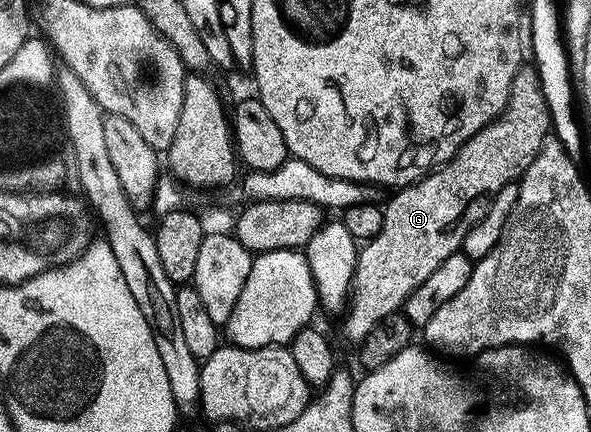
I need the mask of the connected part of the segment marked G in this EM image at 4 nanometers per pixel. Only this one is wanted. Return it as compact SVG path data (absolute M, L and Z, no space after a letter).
M522 66L521 72L515 77L515 85L511 85L511 97L505 112L488 123L470 143L463 144L451 162L436 168L418 183L400 188L394 194L397 196L389 204L384 204L383 233L368 240L357 256L357 272L354 274L351 298L344 316L345 335L353 345L359 345L371 337L371 329L379 326L384 319L398 314L411 293L415 293L415 289L419 289L419 285L423 285L423 281L427 281L427 277L431 277L431 273L435 273L443 261L452 255L462 254L471 229L475 229L487 217L499 193L503 193L507 185L517 183L527 173L527 169L535 165L535 157L539 157L553 130L553 117L547 97L544 96L541 78L532 66Z

